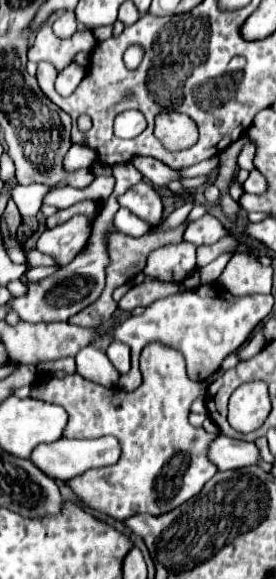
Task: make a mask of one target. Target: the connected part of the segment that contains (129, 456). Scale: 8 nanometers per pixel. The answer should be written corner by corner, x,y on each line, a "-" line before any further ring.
150,343
142,351
142,385
126,393
118,387
102,387
80,375
64,379
50,377
32,383
32,397
56,403
66,409
68,423
64,437
96,439
114,435
122,447
122,459
108,467
84,471
66,481
84,505
114,519
128,519
136,513
162,515
190,497
198,495
206,481
218,471
206,459
206,447
214,435
188,423
188,407
196,397
206,395
208,382
190,381
184,357
160,343

